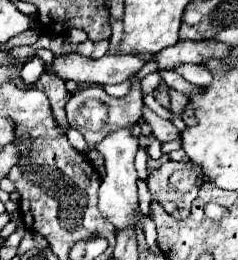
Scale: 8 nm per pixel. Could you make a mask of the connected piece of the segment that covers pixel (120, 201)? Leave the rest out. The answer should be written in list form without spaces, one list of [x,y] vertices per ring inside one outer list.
[[[133,126],[127,128],[119,128],[115,132],[109,132],[99,144],[97,144],[97,152],[105,158],[105,178],[101,180],[101,188],[99,188],[99,210],[103,216],[107,216],[111,220],[111,224],[115,226],[115,230],[121,230],[127,224],[135,224],[137,222],[137,170],[133,166],[135,160],[135,152],[139,148],[139,138],[133,136],[131,132]]]

